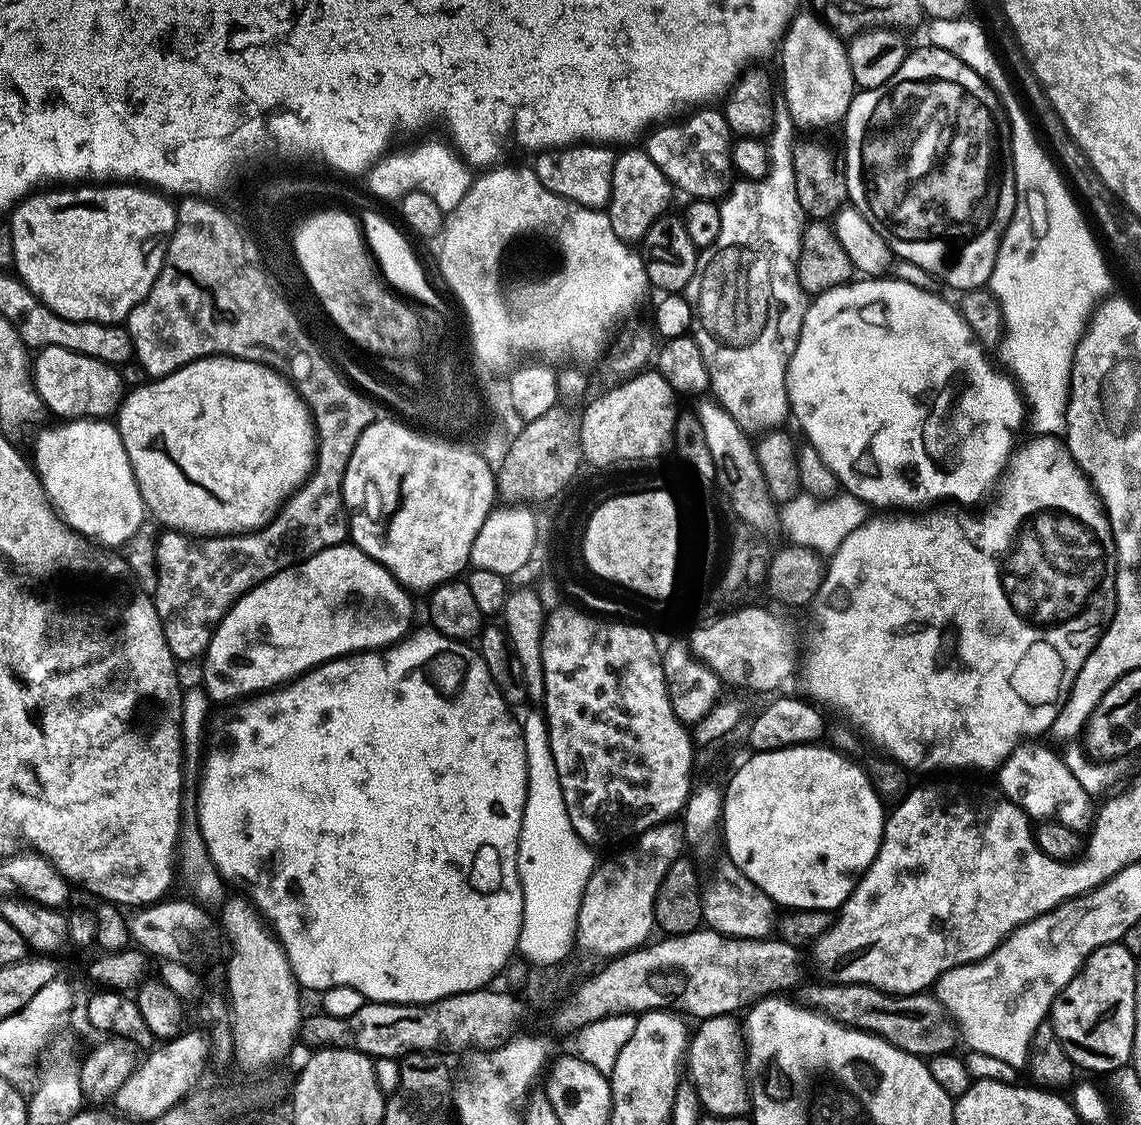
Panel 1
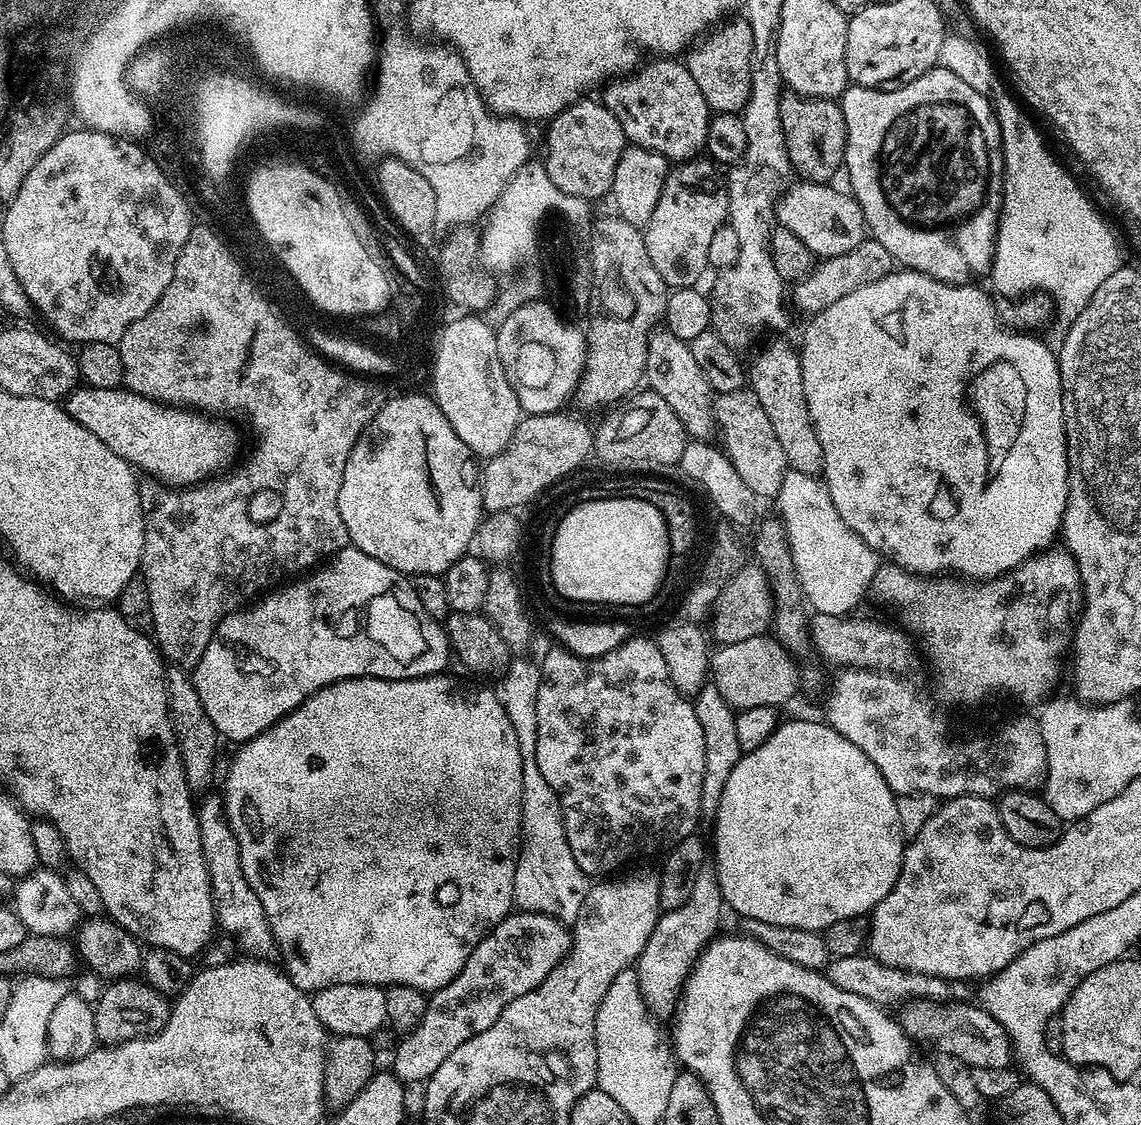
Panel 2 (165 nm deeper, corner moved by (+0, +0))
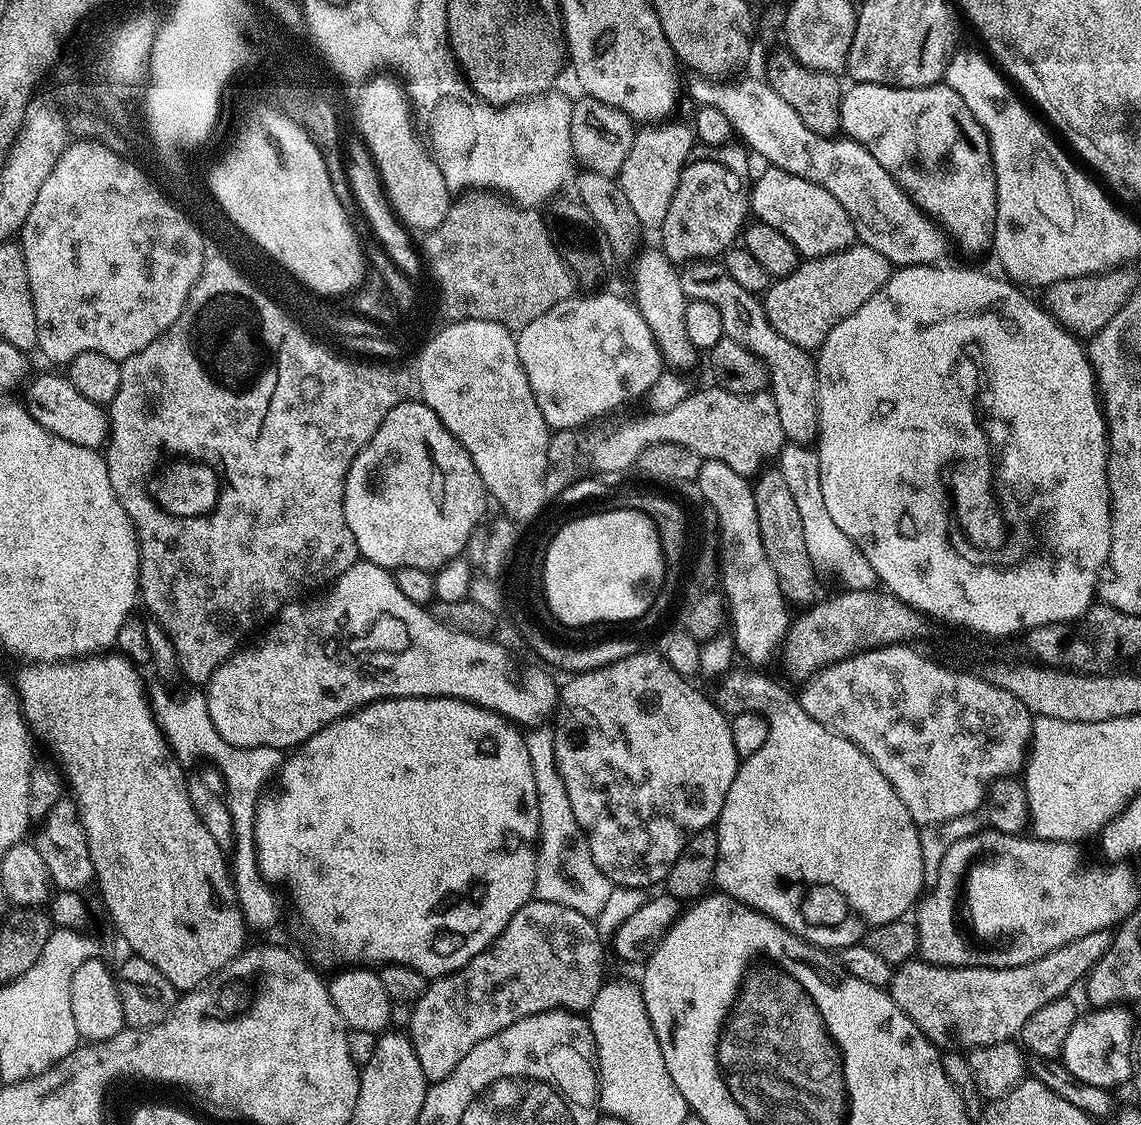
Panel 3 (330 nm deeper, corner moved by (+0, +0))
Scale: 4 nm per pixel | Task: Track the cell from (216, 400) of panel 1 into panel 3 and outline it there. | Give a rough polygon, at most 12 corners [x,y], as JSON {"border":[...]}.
{"border":[[67,375],[34,376],[22,406],[74,446],[103,449],[107,411]]}

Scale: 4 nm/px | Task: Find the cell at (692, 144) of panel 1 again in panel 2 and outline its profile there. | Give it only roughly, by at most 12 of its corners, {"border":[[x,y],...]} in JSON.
{"border":[[687,63],[609,83],[629,145],[687,162],[710,109]]}

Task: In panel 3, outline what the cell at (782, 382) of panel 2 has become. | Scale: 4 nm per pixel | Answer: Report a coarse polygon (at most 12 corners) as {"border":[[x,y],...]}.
{"border":[[712,260],[679,269],[725,337],[764,363],[789,444],[817,439],[816,366]]}

